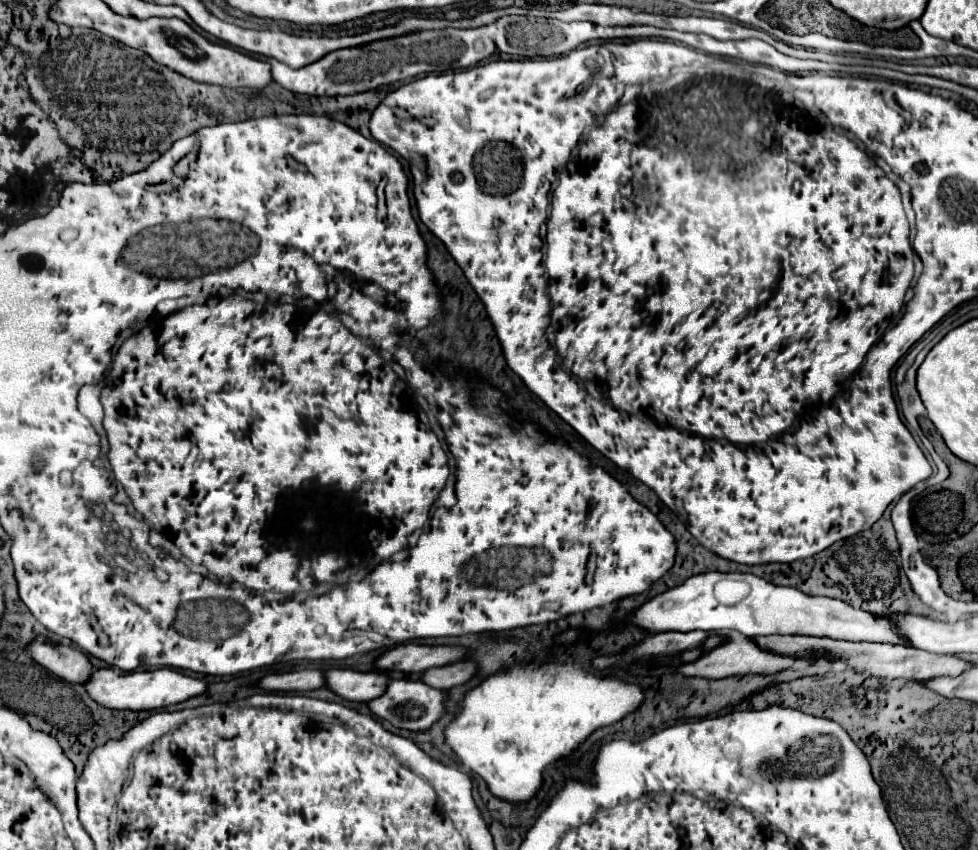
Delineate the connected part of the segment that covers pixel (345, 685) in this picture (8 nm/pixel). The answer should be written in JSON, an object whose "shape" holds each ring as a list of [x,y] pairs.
{"shape":[[[330,668],[324,672],[326,688],[344,700],[368,702],[384,694],[388,678],[378,672],[358,672],[350,668]]]}

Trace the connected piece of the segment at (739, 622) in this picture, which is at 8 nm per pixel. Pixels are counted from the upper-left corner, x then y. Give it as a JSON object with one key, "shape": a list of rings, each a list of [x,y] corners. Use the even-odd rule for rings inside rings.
{"shape":[[[704,572],[688,578],[684,584],[658,594],[642,608],[638,608],[628,622],[652,630],[652,632],[690,632],[690,630],[738,630],[746,636],[766,636],[766,634],[806,634],[806,636],[828,636],[838,640],[856,640],[856,642],[880,642],[880,644],[902,644],[910,646],[906,638],[898,632],[898,626],[888,616],[876,616],[864,610],[856,610],[842,600],[806,596],[798,588],[774,586],[754,574],[722,574],[722,572]],[[732,578],[752,584],[748,598],[734,606],[724,606],[714,598],[714,584],[718,580]]]}

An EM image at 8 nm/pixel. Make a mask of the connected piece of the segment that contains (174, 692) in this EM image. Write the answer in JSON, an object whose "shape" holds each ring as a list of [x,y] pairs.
{"shape":[[[96,668],[90,674],[90,684],[84,684],[84,688],[88,696],[92,696],[98,704],[112,710],[154,710],[154,708],[164,708],[170,704],[184,702],[196,694],[202,694],[206,690],[206,682],[180,674],[170,668],[140,670],[140,672],[128,672],[128,674],[118,674],[116,668]]]}

